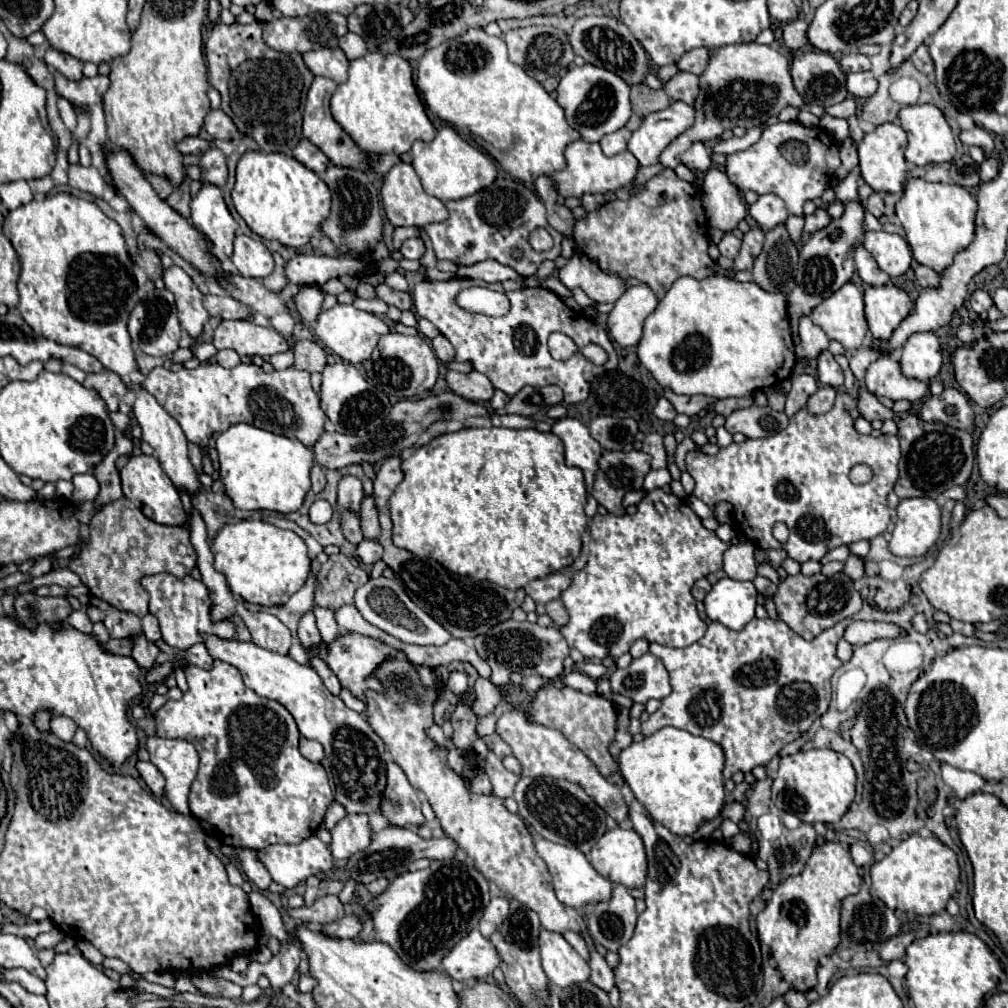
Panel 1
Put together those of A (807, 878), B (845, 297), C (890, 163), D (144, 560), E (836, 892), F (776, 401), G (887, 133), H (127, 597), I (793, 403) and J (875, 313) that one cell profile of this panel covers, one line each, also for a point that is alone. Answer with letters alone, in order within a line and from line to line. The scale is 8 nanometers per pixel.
A E
B
C G
D H
F
I
J

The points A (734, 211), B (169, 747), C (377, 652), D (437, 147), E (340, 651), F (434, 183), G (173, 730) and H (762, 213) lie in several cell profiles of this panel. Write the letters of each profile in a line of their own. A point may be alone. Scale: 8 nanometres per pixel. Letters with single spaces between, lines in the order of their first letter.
A
B
C E
D F
G
H

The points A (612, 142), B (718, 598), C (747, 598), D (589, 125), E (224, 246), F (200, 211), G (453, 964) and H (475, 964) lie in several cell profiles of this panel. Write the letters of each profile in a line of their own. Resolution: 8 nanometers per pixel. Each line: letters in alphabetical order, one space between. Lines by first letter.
A
B C
D
E F
G H

